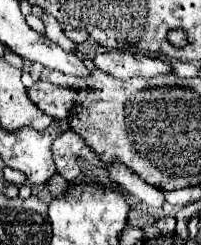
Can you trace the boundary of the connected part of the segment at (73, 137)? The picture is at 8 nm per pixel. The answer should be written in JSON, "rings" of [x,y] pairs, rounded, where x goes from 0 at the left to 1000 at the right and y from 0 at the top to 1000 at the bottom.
{"rings":[[[338,531],[323,555],[303,555],[259,592],[269,620],[269,661],[289,702],[338,735],[378,735],[398,718],[398,686],[378,669],[378,637],[418,637],[418,653],[438,653],[468,678],[507,678],[507,661],[488,653],[488,629],[468,629],[458,604],[428,596],[428,580],[358,531]]]}

